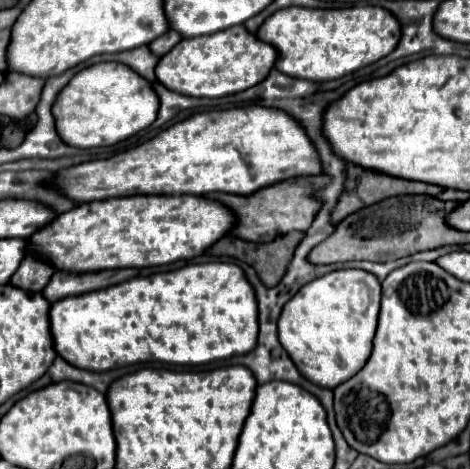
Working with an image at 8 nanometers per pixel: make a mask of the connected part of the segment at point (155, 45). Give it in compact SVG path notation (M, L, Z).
M168 30L166 34L162 34L162 36L156 38L154 42L150 42L148 48L150 48L150 52L152 52L154 56L164 56L164 54L170 52L178 42L180 42L178 34L174 34L174 30Z

